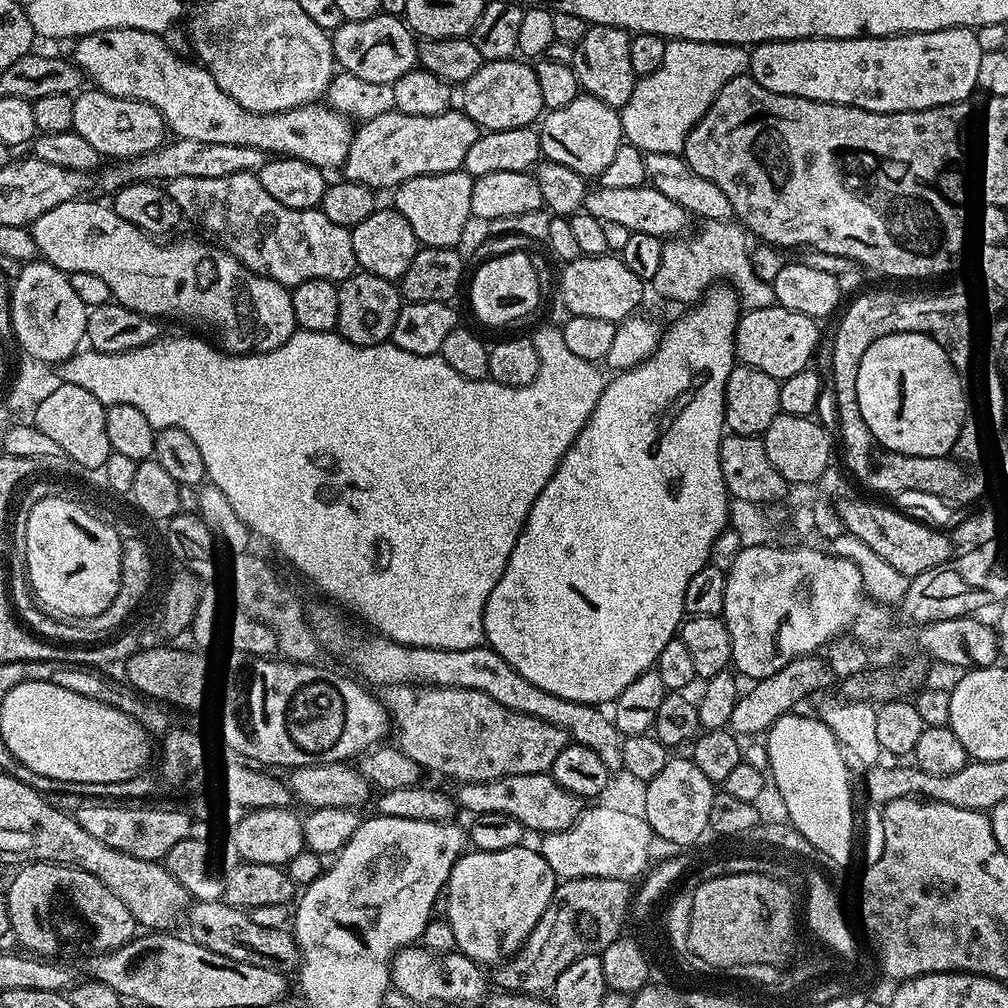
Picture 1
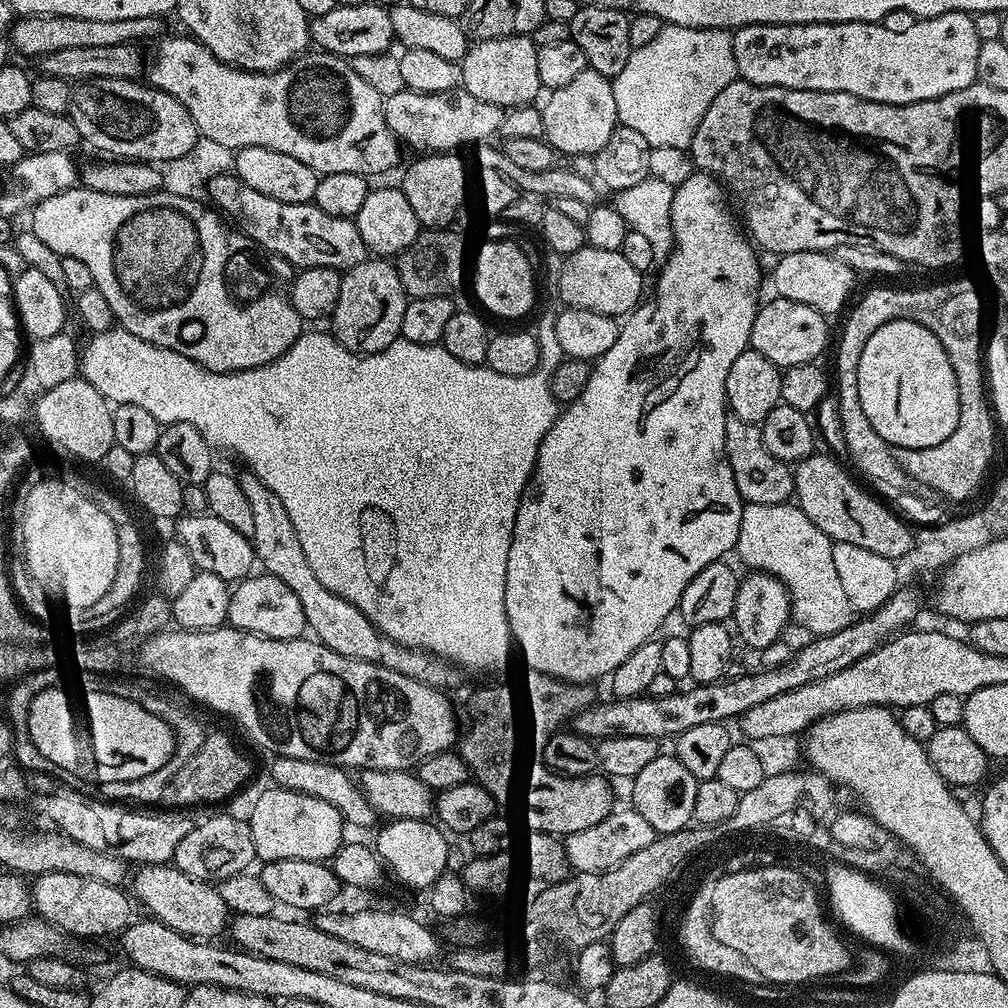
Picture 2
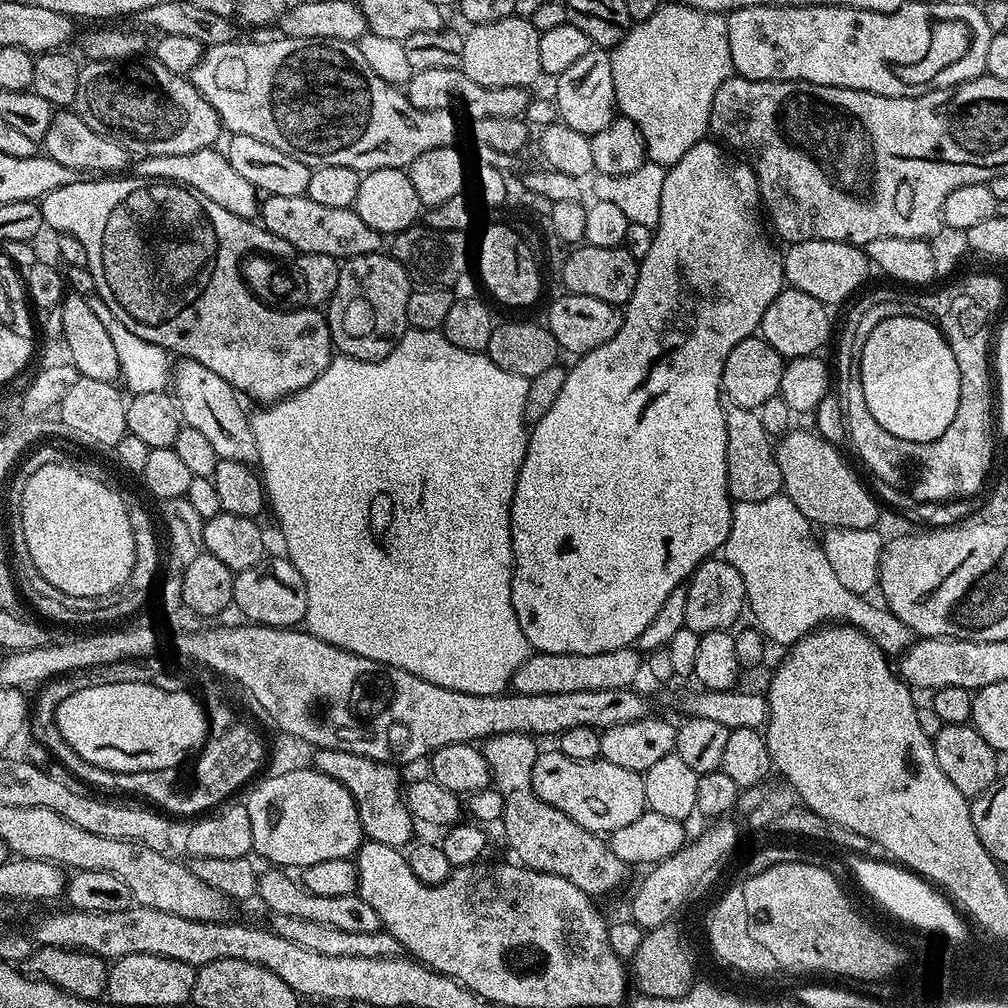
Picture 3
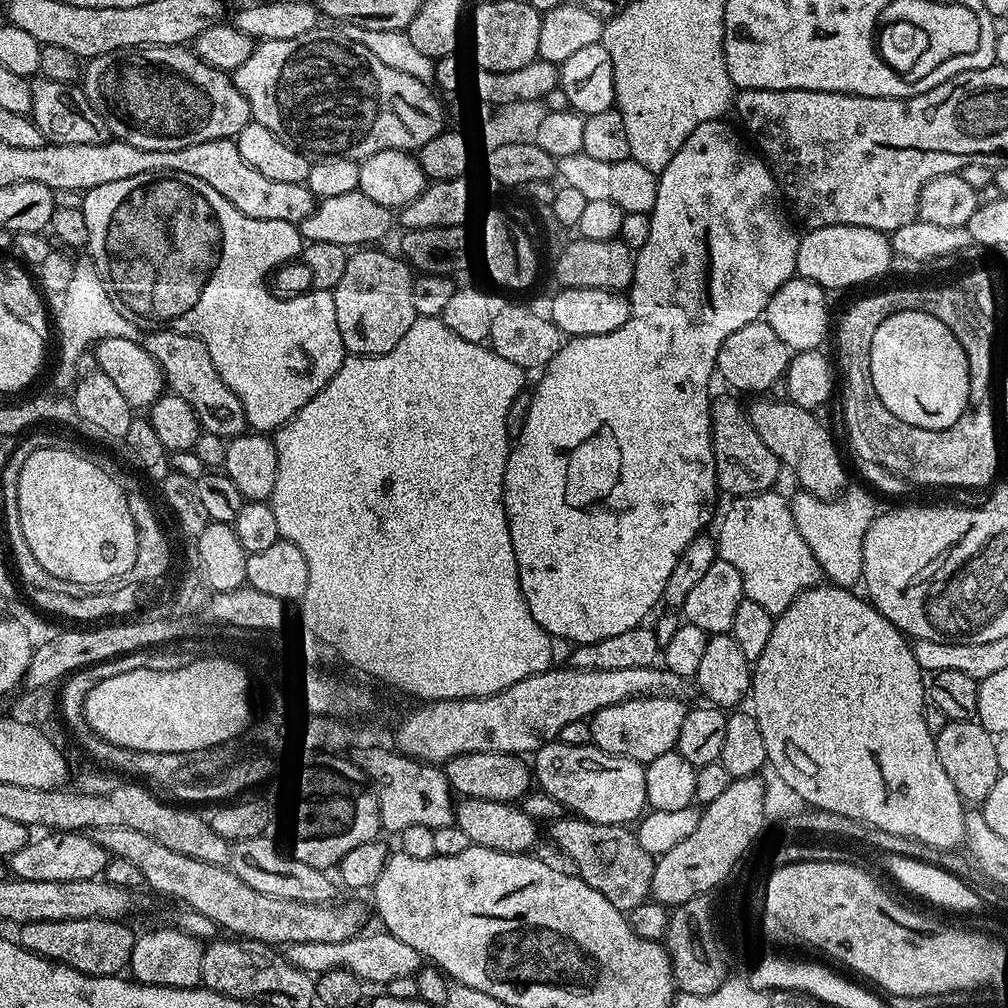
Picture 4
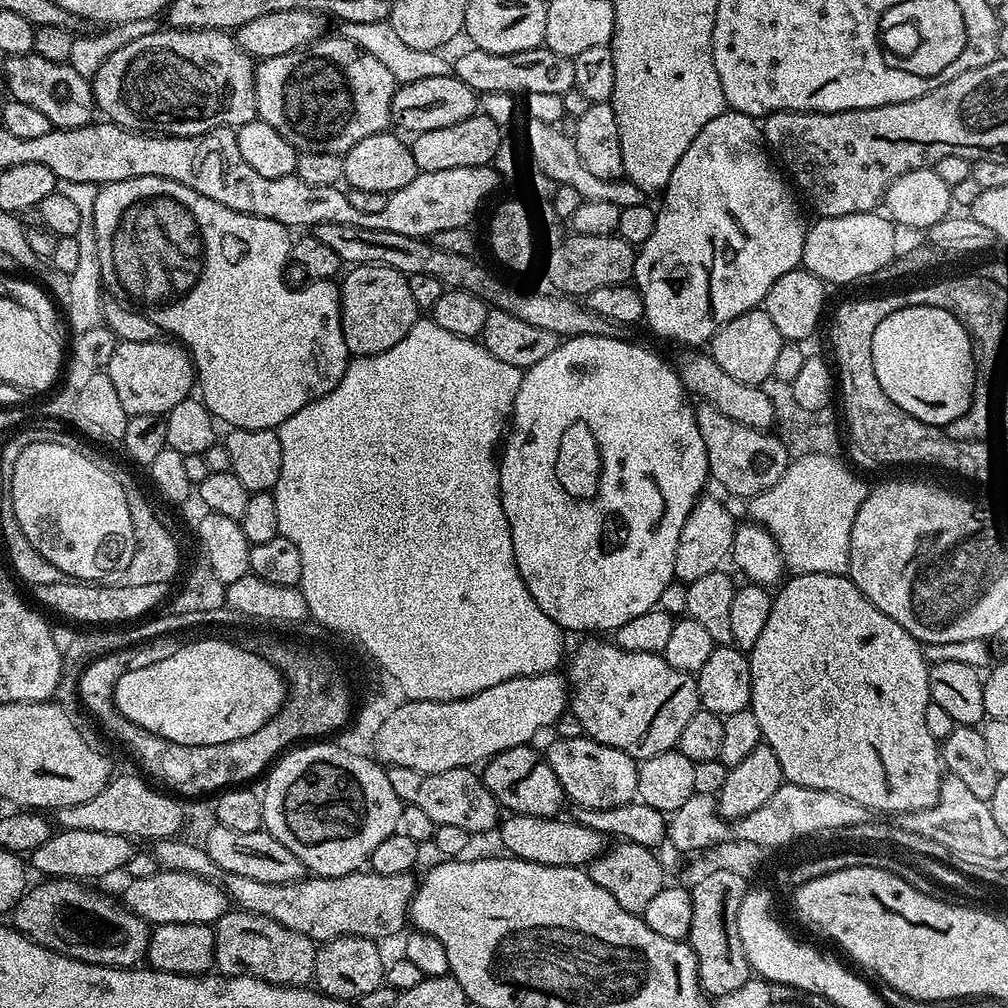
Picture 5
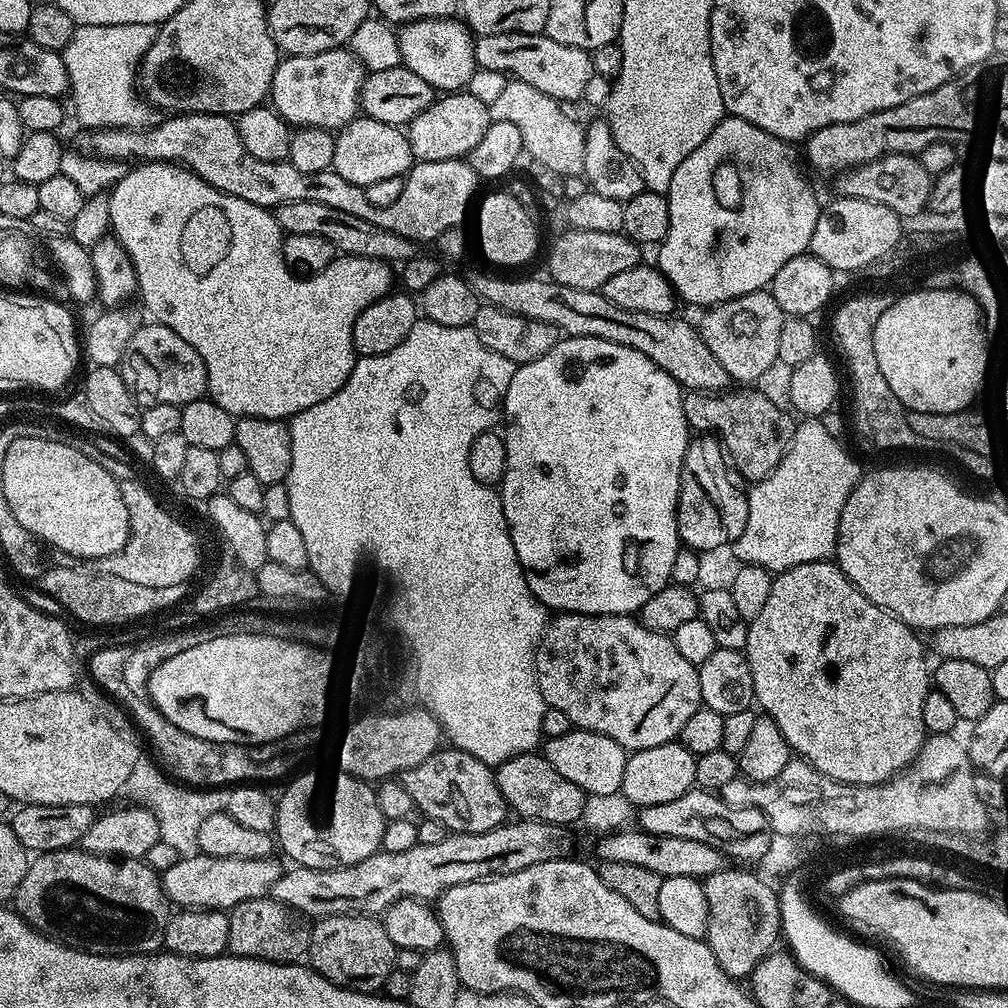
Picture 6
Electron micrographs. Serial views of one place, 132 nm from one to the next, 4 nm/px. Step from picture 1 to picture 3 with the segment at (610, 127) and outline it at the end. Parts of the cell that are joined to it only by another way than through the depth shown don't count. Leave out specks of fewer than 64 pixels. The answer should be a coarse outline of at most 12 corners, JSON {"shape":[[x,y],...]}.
{"shape":[[604,50],[555,77],[559,119],[591,138],[618,112]]}

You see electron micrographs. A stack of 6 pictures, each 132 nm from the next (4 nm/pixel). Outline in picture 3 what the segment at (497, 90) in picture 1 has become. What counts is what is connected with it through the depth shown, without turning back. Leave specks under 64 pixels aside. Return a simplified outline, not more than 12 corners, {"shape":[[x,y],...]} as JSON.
{"shape":[[515,14],[474,24],[458,48],[487,88],[541,79],[539,30]]}

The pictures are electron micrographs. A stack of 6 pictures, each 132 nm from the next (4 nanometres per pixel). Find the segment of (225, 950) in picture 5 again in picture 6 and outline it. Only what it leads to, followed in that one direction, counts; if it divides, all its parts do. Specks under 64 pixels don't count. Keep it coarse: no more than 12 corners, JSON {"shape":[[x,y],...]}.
{"shape":[[271,895],[228,912],[233,956],[296,962],[312,924]]}

